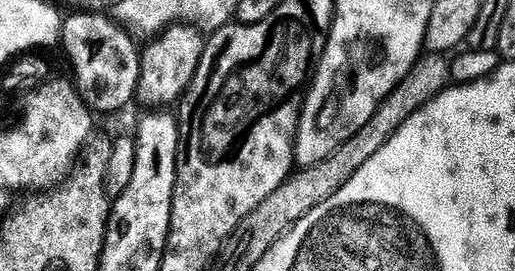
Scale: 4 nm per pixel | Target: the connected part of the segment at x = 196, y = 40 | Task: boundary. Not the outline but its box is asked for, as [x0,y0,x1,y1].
[135,24,206,108]

